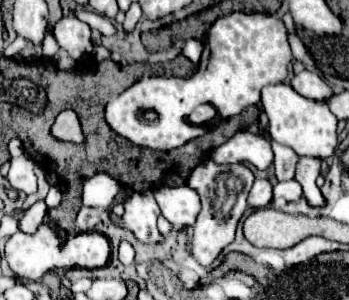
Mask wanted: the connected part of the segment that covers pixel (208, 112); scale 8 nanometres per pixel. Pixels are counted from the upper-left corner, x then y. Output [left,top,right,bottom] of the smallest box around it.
[188,104,216,124]

